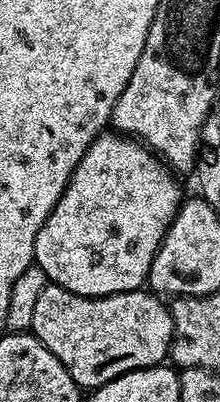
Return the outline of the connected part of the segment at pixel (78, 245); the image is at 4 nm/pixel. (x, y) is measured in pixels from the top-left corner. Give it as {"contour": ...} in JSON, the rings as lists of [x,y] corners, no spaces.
{"contour":[[[101,133],[89,145],[77,169],[73,169],[65,193],[61,193],[53,213],[49,213],[35,238],[35,263],[44,276],[74,295],[84,297],[140,290],[147,283],[149,265],[153,265],[153,257],[185,198],[185,192],[175,180],[176,172],[150,147],[125,135],[107,134]]]}

